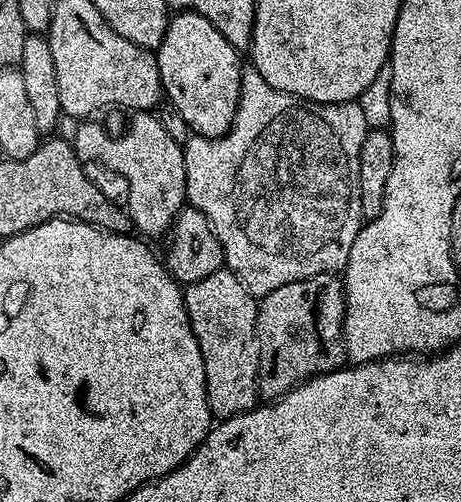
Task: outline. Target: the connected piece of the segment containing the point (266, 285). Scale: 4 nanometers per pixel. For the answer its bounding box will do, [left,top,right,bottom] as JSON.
[184,63,370,299]

